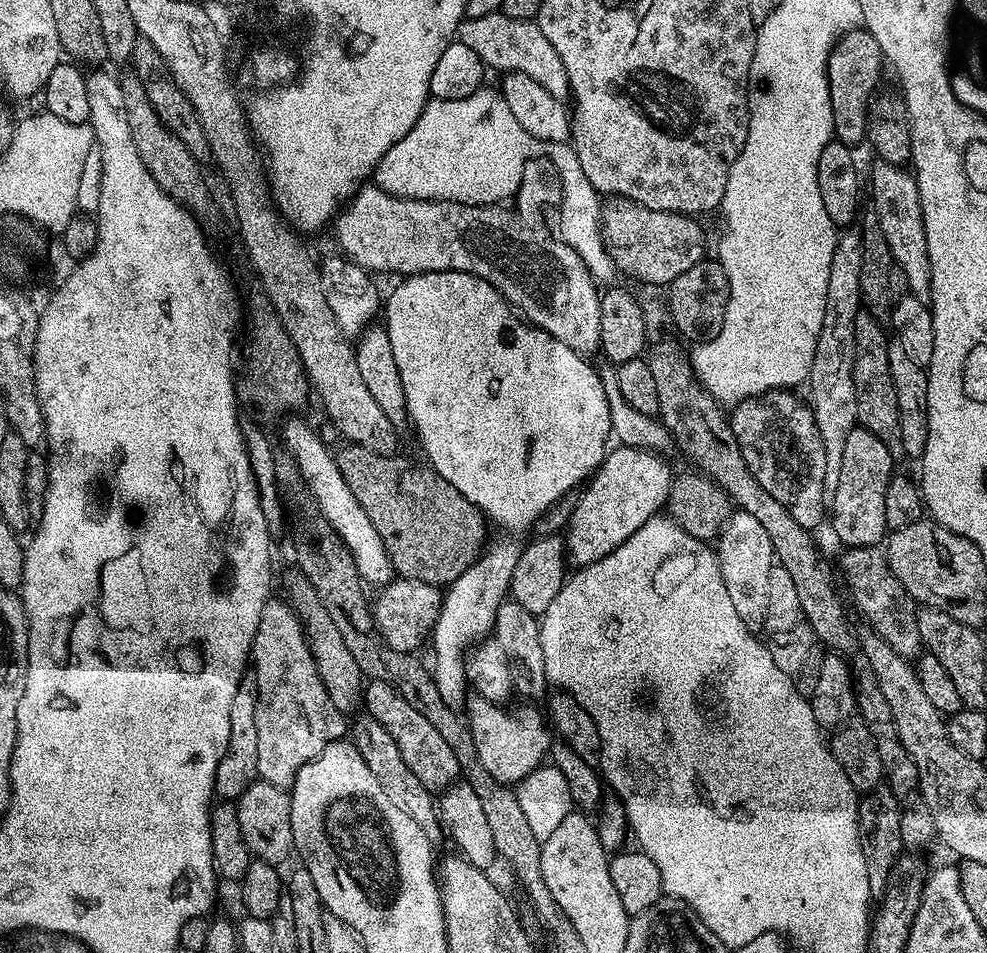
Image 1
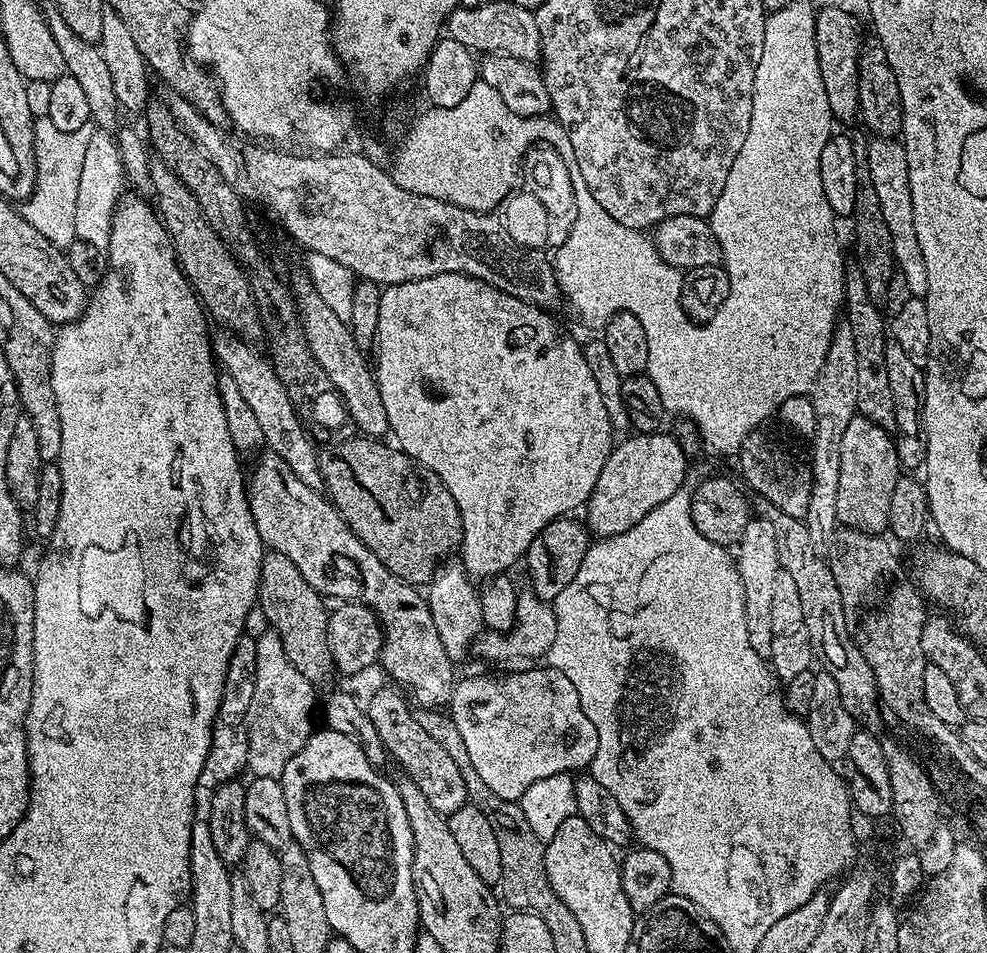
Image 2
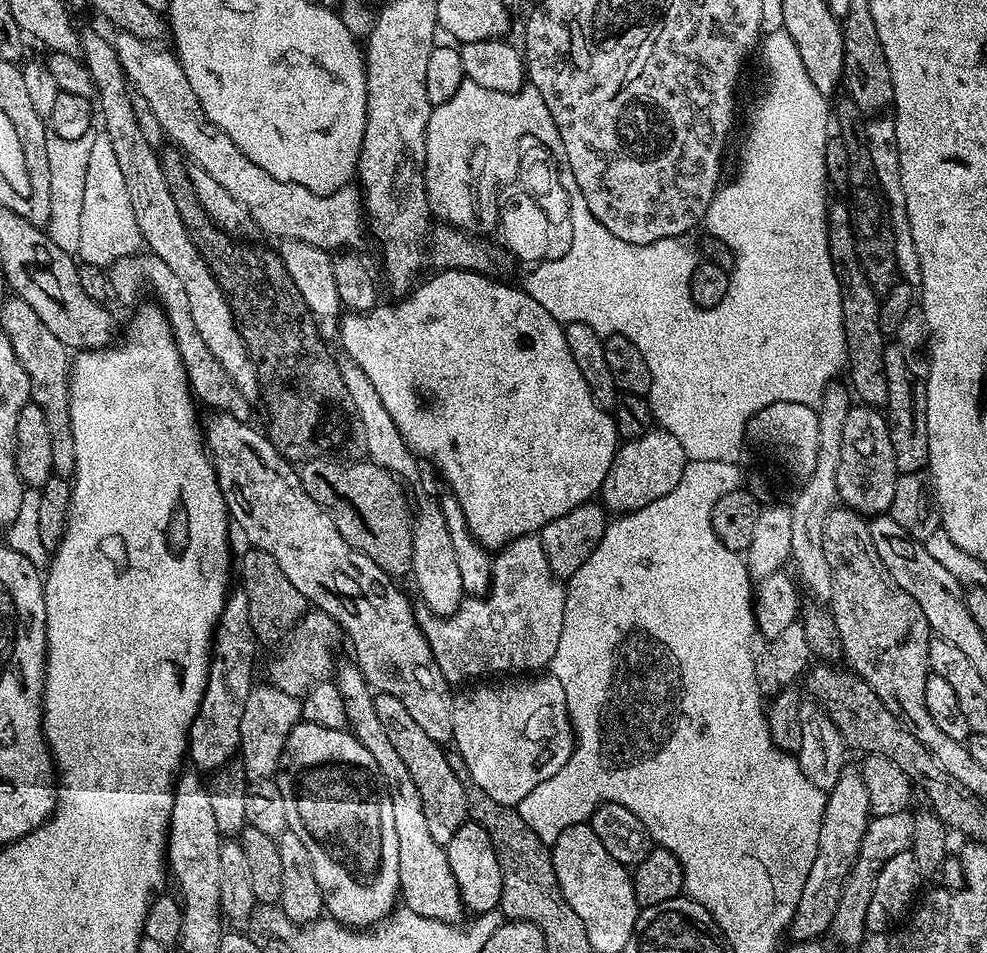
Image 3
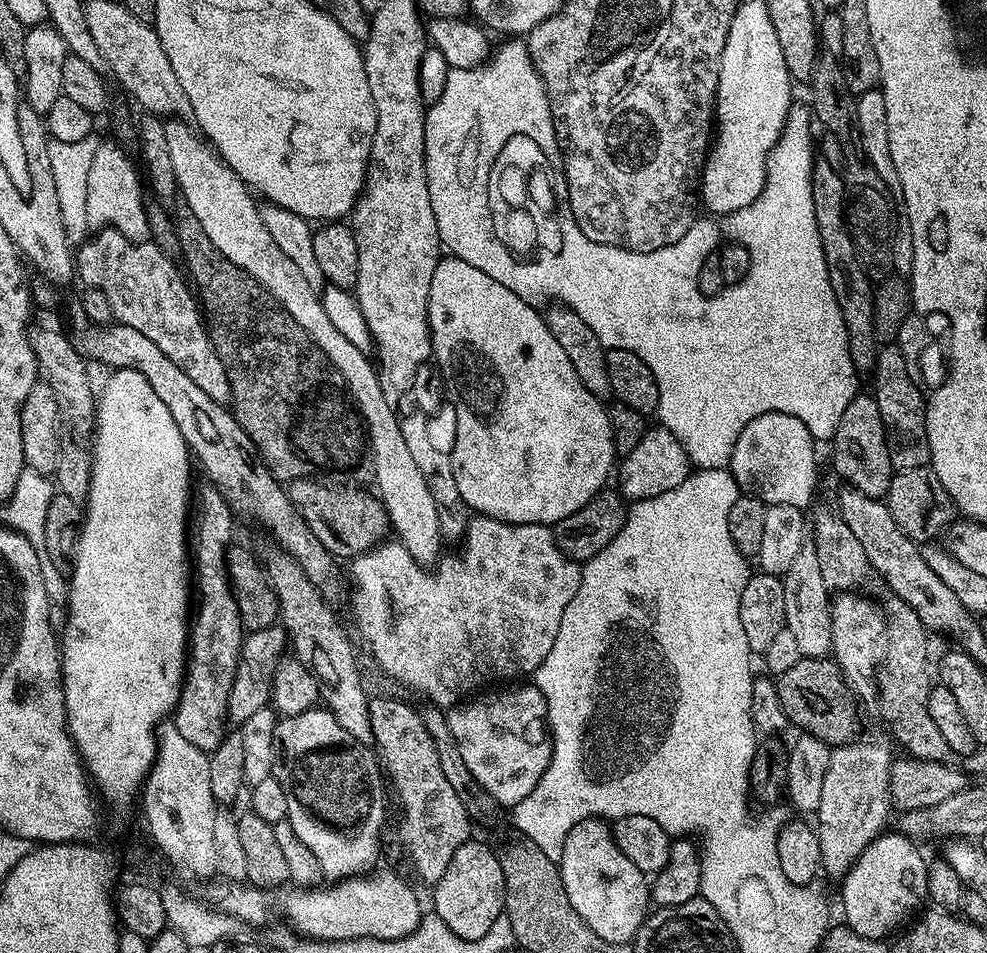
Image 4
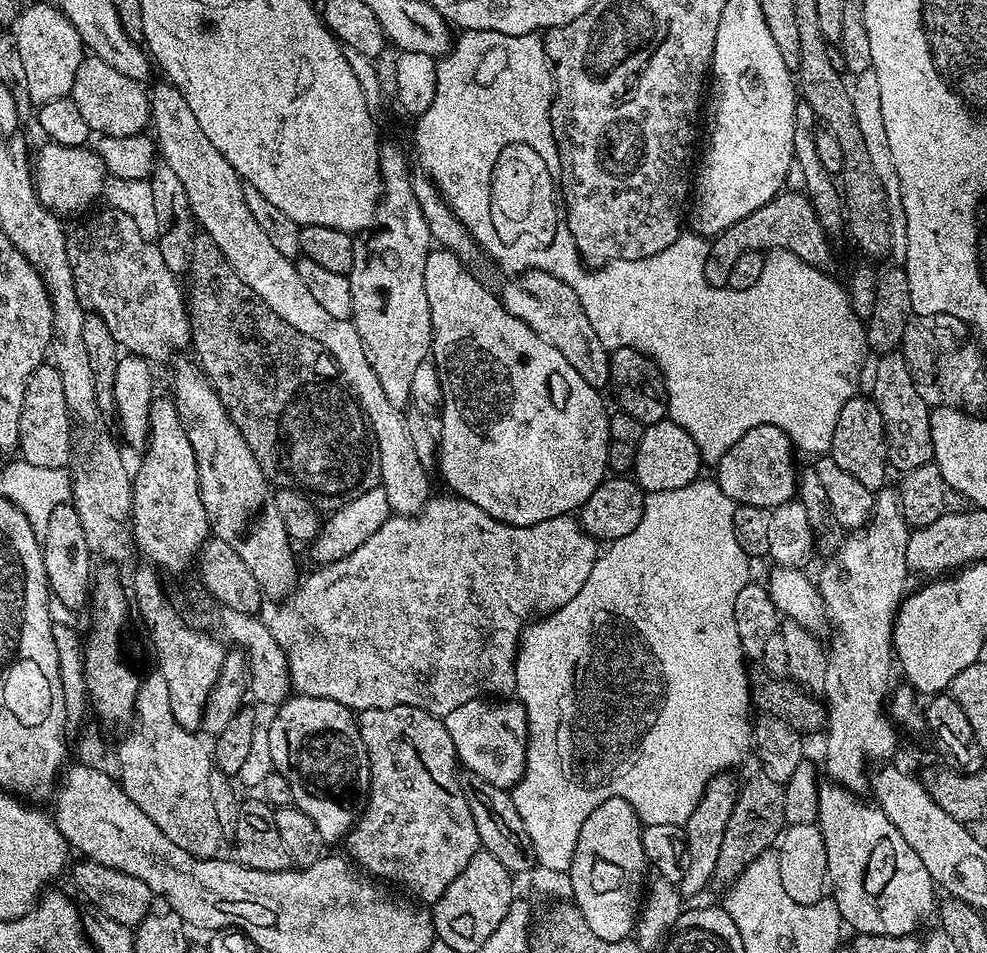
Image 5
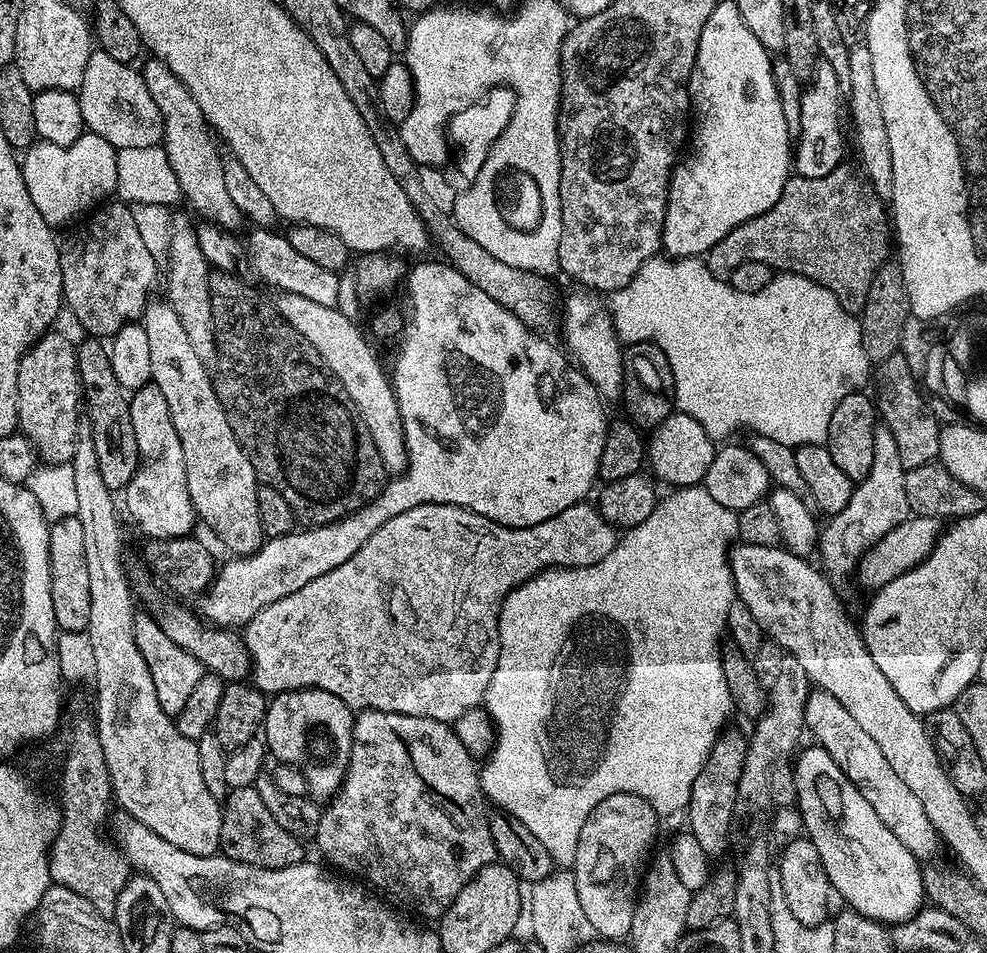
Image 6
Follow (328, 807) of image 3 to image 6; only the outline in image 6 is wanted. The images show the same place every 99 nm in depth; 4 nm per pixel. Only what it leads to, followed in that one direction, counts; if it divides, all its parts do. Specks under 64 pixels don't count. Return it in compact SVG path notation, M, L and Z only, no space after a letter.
M296 688L292 692L275 693L268 701L266 718L262 729L262 739L267 751L276 755L275 759L282 764L293 764L302 774L306 774L308 796L320 802L328 802L340 791L344 776L350 766L352 753L352 721L353 709L342 702L334 694L326 694L326 690L317 688Z

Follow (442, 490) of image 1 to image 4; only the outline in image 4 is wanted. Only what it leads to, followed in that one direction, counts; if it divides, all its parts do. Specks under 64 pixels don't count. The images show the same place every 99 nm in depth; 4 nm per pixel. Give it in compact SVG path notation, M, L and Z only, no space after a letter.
M305 478L289 480L286 484L289 502L305 520L318 542L336 558L340 558L344 548L351 554L370 552L389 535L388 511L371 491L359 492L356 488L331 488L319 484L319 479Z

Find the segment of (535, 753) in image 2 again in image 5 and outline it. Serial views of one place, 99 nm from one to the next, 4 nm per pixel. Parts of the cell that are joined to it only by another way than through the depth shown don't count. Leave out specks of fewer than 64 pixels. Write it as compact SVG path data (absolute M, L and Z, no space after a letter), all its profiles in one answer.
M484 698L462 702L462 706L450 710L450 714L442 719L454 741L457 761L467 771L490 782L490 786L511 790L524 777L528 753L528 719L526 710L515 699L501 700L504 700L501 704L487 704L489 701Z

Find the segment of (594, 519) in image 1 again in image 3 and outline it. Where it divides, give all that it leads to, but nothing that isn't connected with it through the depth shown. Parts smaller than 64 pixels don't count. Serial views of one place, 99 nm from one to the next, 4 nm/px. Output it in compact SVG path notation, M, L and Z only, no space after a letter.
M653 430L633 440L624 440L598 493L603 507L612 514L642 510L662 494L670 494L684 473L686 457L678 438L663 430Z

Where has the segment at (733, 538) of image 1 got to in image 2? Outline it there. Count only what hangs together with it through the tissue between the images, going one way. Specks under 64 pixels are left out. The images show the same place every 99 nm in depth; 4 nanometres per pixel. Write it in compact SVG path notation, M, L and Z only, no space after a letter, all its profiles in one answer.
M759 518L749 520L746 530L742 530L738 551L735 553L734 559L736 569L740 571L740 581L744 591L746 630L750 634L750 646L754 646L754 654L766 658L770 654L770 642L774 635L770 626L774 582L781 572L778 562L778 542L774 542L774 526L770 526L770 522Z

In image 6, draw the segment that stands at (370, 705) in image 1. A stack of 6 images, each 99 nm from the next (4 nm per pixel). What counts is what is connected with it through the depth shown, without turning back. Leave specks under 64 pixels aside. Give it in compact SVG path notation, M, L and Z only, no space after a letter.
M365 708L357 711L352 721L352 753L350 754L348 773L344 776L344 781L340 791L334 797L334 802L329 803L321 811L320 821L318 822L318 834L314 838L314 844L320 847L321 854L329 860L327 863L333 869L339 870L352 878L365 876L369 880L367 883L373 889L381 888L381 890L376 890L379 890L381 893L389 892L392 896L401 896L402 899L409 900L412 903L414 911L421 912L424 916L439 918L444 915L444 911L458 898L461 890L482 869L497 863L498 857L494 844L494 834L490 832L489 815L490 804L485 797L484 787L480 784L480 768L478 767L477 757L470 755L466 750L466 746L462 746L462 742L458 738L456 729L452 724L443 724L434 718L418 718L410 714L394 714L393 712Z

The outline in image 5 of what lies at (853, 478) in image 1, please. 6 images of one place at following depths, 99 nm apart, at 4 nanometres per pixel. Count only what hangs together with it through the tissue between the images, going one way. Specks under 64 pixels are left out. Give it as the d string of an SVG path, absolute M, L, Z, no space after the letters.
M858 394L842 406L842 414L838 414L838 426L834 426L834 438L832 439L832 451L830 453L834 462L851 474L857 482L862 482L873 494L885 487L884 480L890 473L888 463L888 447L886 446L886 434L882 426L882 414L878 406L867 395Z

